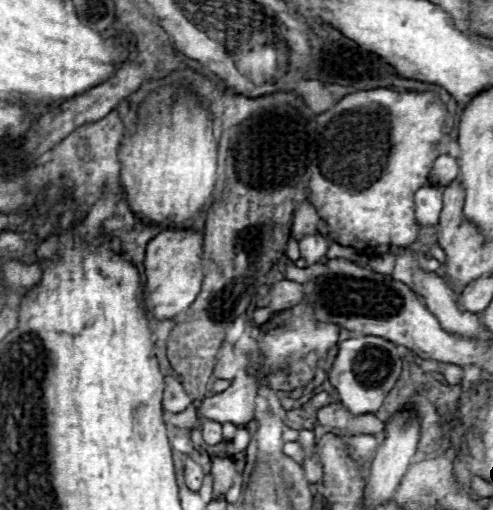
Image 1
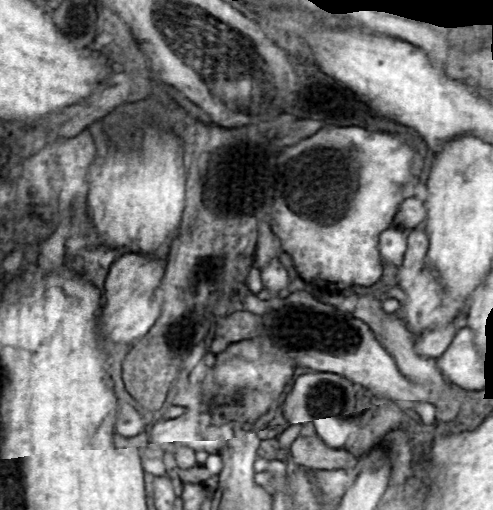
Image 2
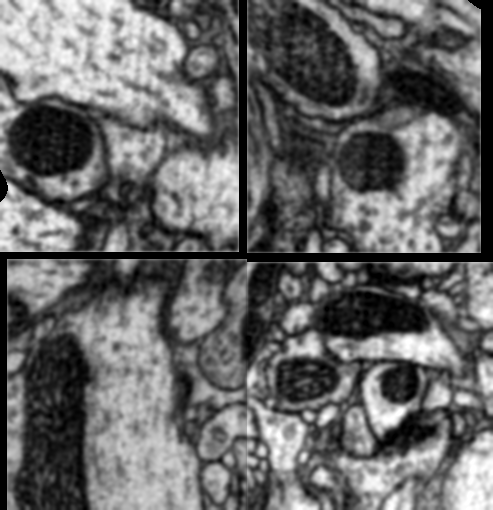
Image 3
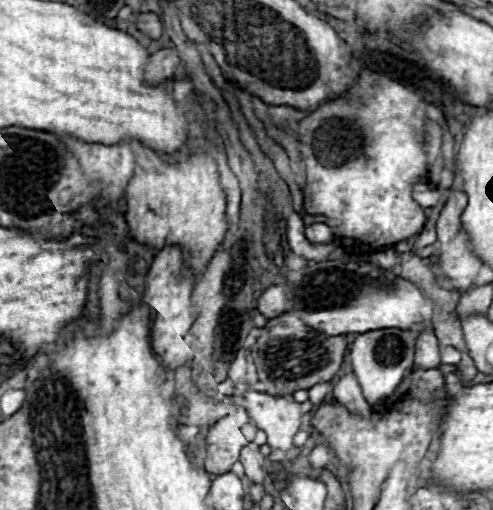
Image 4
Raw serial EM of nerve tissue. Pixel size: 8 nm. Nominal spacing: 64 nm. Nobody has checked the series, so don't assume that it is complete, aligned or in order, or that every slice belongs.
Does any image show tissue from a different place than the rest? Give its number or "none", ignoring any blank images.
none

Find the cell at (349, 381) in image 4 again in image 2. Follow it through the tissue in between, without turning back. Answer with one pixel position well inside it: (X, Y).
(307, 451)

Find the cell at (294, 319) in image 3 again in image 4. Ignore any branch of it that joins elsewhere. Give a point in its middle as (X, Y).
(271, 303)

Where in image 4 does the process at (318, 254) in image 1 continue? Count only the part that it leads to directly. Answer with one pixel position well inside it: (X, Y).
(319, 233)

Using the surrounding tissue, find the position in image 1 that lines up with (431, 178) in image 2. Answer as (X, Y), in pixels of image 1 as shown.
(461, 135)

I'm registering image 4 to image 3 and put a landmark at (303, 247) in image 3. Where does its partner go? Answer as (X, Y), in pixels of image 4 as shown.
(287, 237)

